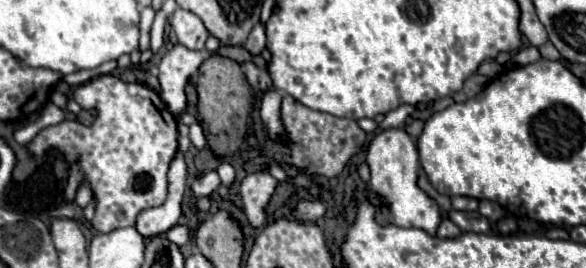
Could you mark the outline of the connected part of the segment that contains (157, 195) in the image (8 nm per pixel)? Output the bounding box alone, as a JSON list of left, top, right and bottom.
[26,75,178,233]

